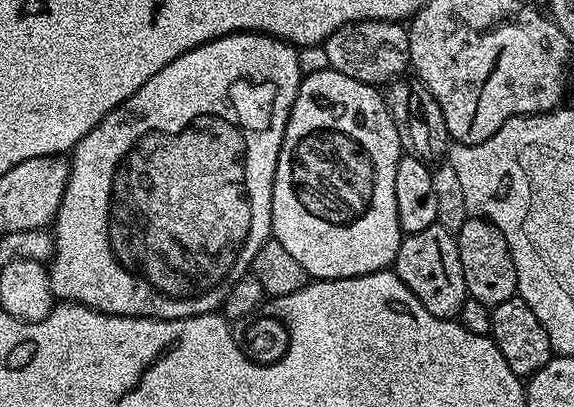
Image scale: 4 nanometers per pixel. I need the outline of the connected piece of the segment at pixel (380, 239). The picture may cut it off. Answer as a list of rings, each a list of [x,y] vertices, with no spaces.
[[[328,68],[326,71],[307,74],[300,82],[300,90],[294,99],[294,107],[288,116],[286,131],[282,139],[282,147],[278,155],[278,167],[274,175],[274,187],[272,188],[272,237],[302,267],[307,271],[309,278],[318,281],[333,281],[334,279],[350,279],[358,275],[370,275],[371,273],[383,273],[395,262],[402,234],[398,223],[398,203],[394,203],[394,171],[398,167],[402,156],[398,131],[395,129],[395,121],[385,101],[385,94],[377,86],[367,85],[358,79],[350,79],[347,75]]]

